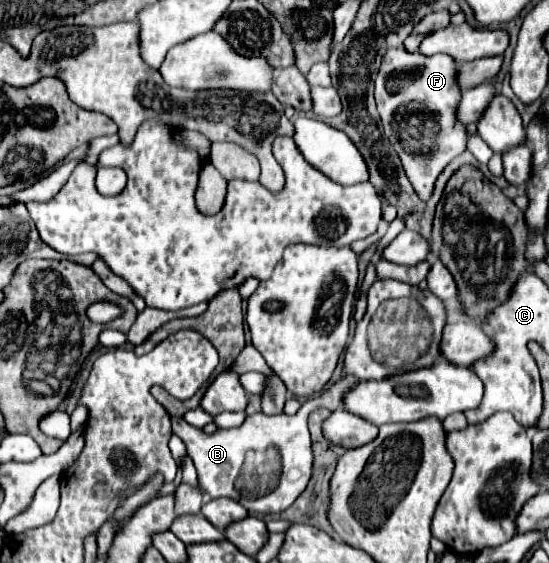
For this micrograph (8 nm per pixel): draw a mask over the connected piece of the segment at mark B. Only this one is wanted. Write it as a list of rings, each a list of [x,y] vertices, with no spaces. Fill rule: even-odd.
[[[346,376],[344,380],[338,380],[332,384],[328,390],[324,390],[320,396],[308,400],[302,404],[298,414],[286,416],[266,416],[266,414],[252,414],[246,418],[246,422],[238,428],[228,428],[228,430],[216,430],[214,434],[204,434],[202,430],[190,426],[182,418],[172,418],[172,428],[176,436],[184,440],[188,446],[188,454],[198,470],[200,478],[200,488],[210,496],[210,498],[232,498],[240,502],[248,512],[252,514],[276,514],[284,512],[288,506],[294,504],[294,500],[304,492],[310,474],[312,474],[312,444],[308,438],[308,414],[316,408],[344,408],[344,394],[354,386],[354,378]],[[274,446],[280,454],[280,476],[276,480],[276,486],[272,490],[264,492],[240,492],[240,486],[236,486],[236,480],[240,478],[240,468],[244,464],[244,454],[248,450],[266,450]]]

